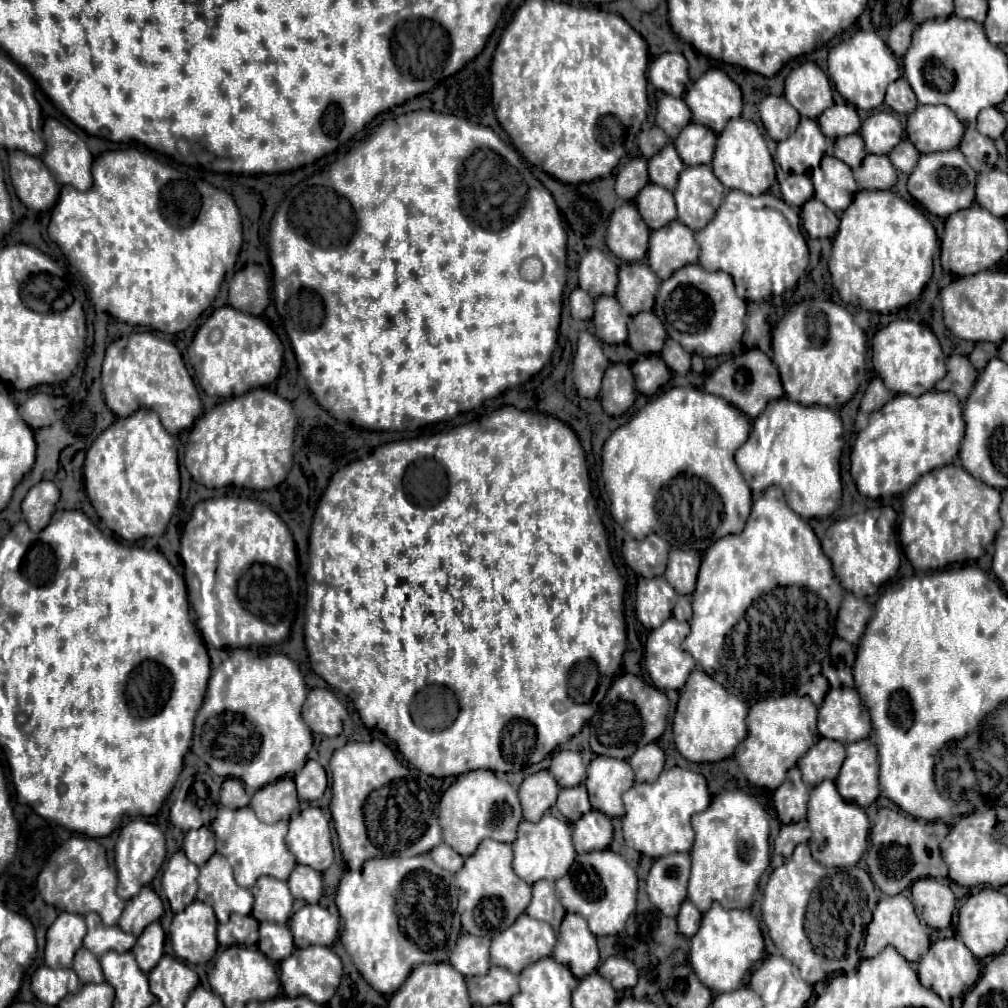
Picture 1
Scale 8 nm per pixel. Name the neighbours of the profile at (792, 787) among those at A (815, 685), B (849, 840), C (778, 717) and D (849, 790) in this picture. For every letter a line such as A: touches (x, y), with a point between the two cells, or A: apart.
A: apart
B: touches (807, 802)
C: touches (784, 777)
D: apart

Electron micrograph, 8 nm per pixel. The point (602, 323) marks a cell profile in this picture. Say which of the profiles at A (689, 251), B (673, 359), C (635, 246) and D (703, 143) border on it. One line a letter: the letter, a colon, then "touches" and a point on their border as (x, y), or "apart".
A: apart
B: apart
C: apart
D: apart

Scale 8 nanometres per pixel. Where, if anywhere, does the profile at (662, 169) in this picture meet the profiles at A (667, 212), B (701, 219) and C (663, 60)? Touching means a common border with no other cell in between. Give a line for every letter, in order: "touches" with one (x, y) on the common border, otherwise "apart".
A: touches (661, 186)
B: touches (678, 179)
C: apart

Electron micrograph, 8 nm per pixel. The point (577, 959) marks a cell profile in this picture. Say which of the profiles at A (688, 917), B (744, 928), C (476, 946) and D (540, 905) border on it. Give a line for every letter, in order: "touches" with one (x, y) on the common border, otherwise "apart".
A: apart
B: apart
C: apart
D: touches (561, 921)

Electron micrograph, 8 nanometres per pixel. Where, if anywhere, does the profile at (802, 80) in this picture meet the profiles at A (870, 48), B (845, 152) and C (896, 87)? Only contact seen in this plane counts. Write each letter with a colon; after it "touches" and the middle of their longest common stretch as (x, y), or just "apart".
A: touches (830, 81)
B: apart
C: apart

